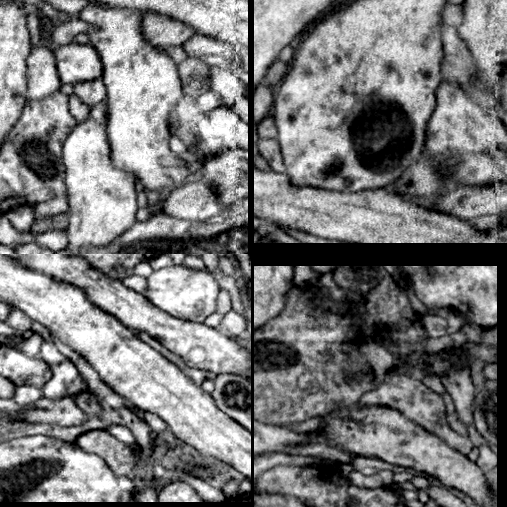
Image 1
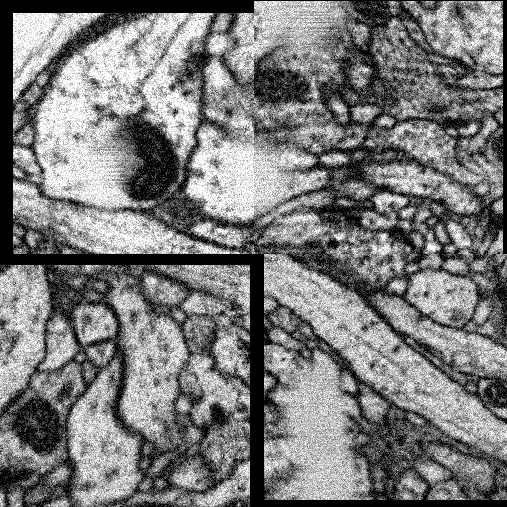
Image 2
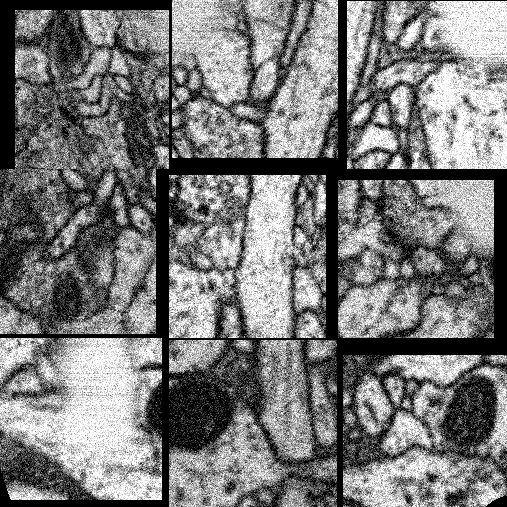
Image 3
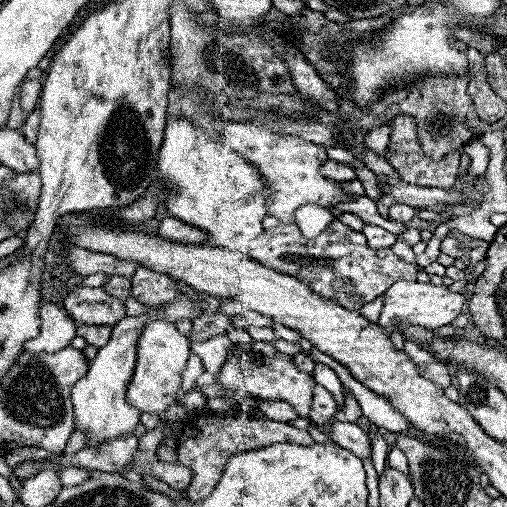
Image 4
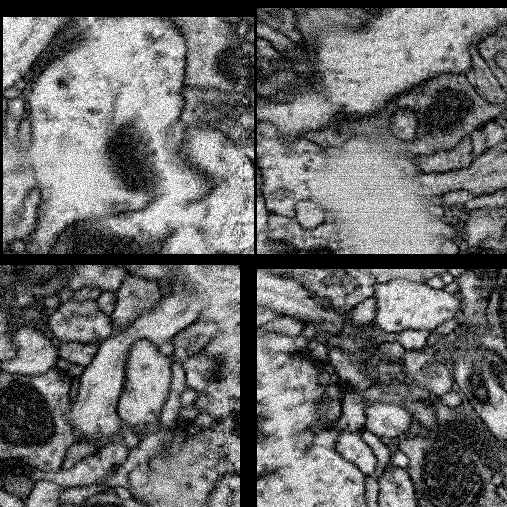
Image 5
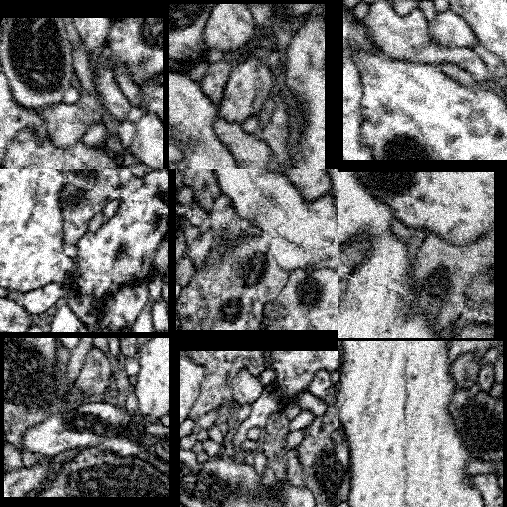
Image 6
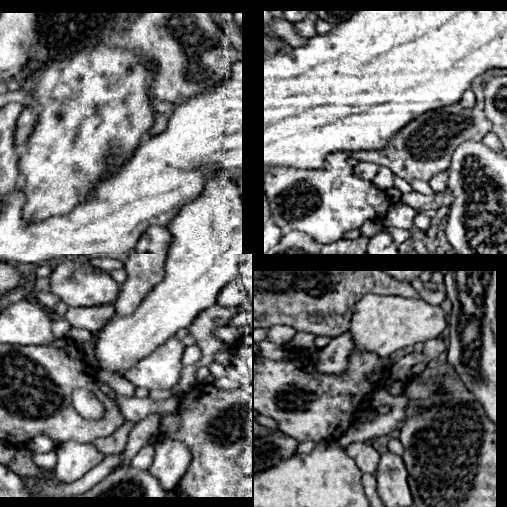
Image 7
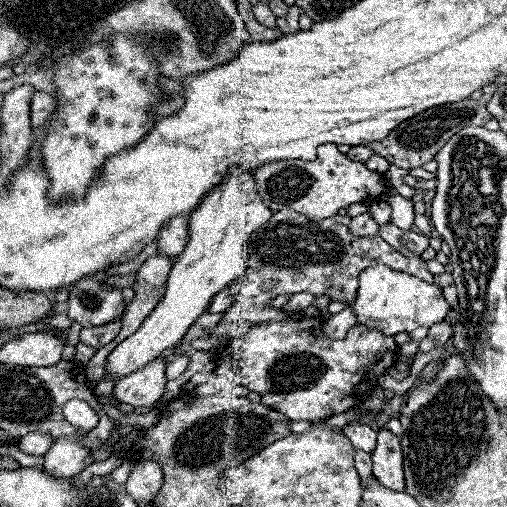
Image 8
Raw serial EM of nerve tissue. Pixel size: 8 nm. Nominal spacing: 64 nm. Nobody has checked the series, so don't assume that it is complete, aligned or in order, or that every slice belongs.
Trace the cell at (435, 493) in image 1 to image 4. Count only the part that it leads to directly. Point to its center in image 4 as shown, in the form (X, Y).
(451, 246)

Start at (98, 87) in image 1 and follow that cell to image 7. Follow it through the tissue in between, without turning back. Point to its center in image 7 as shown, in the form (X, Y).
(93, 318)

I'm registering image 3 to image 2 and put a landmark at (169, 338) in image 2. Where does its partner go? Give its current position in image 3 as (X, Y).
(348, 311)

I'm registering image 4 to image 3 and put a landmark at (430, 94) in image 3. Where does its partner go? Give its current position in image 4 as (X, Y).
(346, 466)

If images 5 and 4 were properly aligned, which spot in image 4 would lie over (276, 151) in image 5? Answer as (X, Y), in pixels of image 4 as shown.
(270, 154)

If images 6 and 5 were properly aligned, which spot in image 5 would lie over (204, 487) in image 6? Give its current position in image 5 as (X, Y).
(488, 246)

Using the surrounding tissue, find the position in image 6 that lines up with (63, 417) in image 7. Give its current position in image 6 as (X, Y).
(139, 35)

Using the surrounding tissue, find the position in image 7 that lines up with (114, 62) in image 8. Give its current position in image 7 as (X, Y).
(101, 80)

